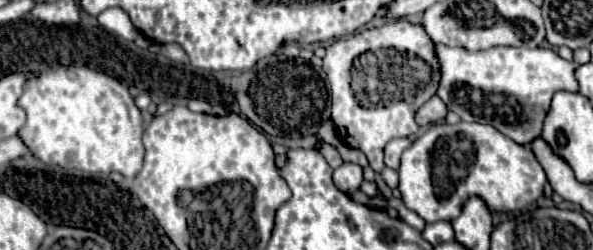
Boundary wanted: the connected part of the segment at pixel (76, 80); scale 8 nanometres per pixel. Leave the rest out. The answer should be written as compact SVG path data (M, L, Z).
M61 66L55 72L41 72L39 78L29 80L23 96L19 98L19 104L27 112L27 122L19 130L19 136L41 162L59 164L65 168L79 168L87 172L119 172L129 180L133 180L143 166L141 112L119 80L89 68Z

